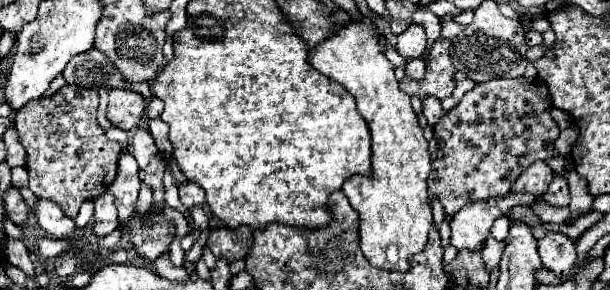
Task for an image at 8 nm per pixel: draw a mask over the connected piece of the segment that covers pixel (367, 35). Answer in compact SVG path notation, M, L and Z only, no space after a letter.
M349 16L351 22L343 24L333 36L323 40L323 44L309 50L307 60L315 70L329 76L331 80L345 86L357 100L357 110L365 118L371 130L371 146L373 146L373 164L369 176L351 176L343 184L343 192L347 194L351 206L357 210L361 220L361 250L371 266L383 270L409 270L409 258L415 252L421 252L427 244L427 234L433 226L431 206L427 202L427 176L431 174L431 160L427 152L427 140L423 138L423 130L417 122L417 116L411 108L411 98L399 90L399 82L393 74L393 64L385 58L379 48L379 36L375 22L365 16Z

